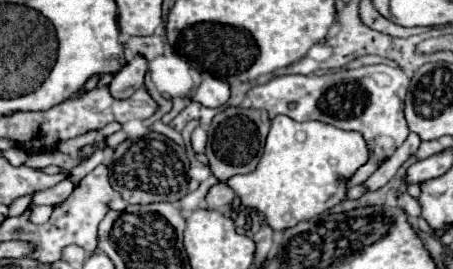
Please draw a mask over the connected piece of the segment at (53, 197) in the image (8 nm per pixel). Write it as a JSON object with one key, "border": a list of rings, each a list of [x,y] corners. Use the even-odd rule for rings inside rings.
{"border":[[[65,178],[65,180],[61,180],[59,184],[55,184],[53,188],[47,188],[45,192],[37,192],[35,196],[33,196],[33,206],[37,204],[59,204],[59,202],[63,202],[69,194],[71,194],[71,190],[73,190],[73,182],[69,180],[69,178]]]}

